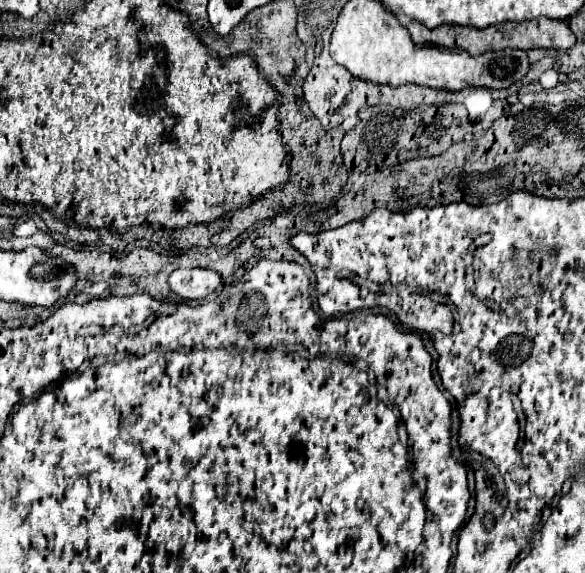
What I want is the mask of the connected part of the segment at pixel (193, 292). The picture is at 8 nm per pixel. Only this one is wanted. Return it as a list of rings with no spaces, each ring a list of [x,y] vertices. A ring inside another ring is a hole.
[[[178,268],[170,274],[168,282],[172,292],[186,300],[206,300],[222,284],[222,278],[214,270]]]

